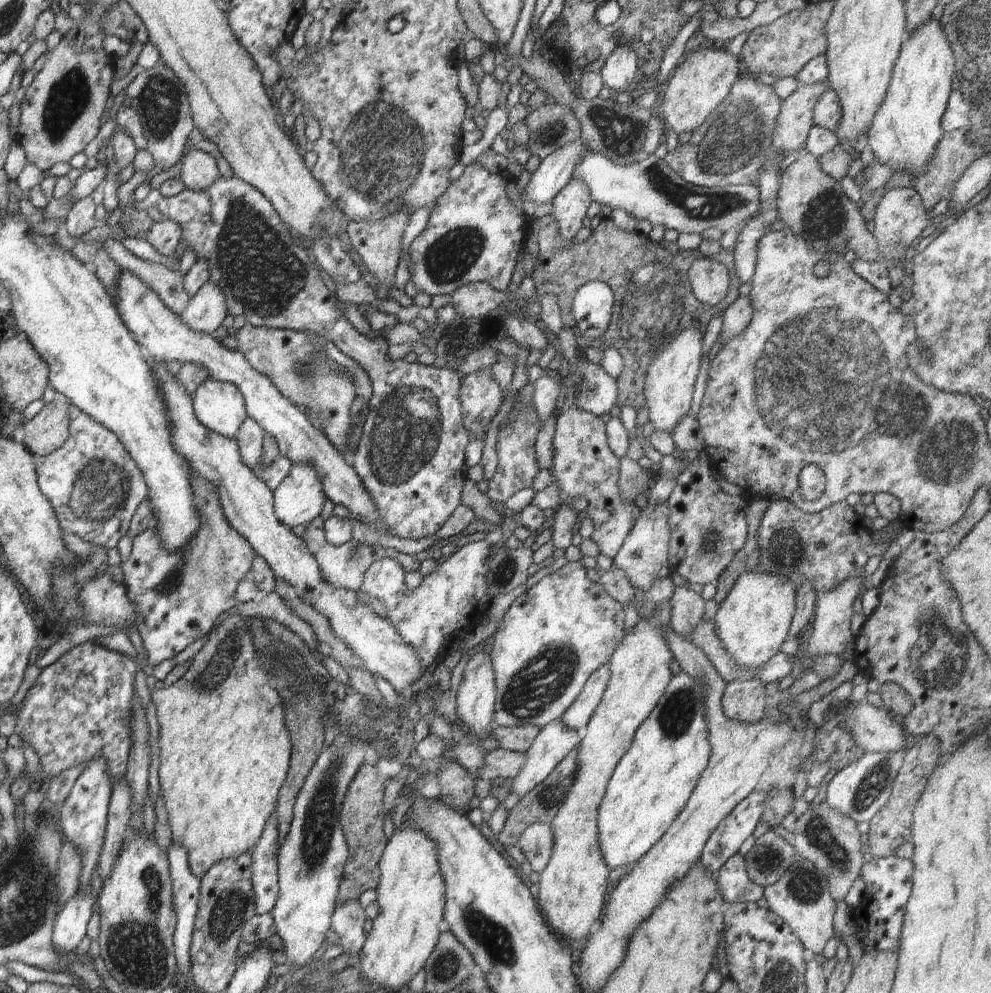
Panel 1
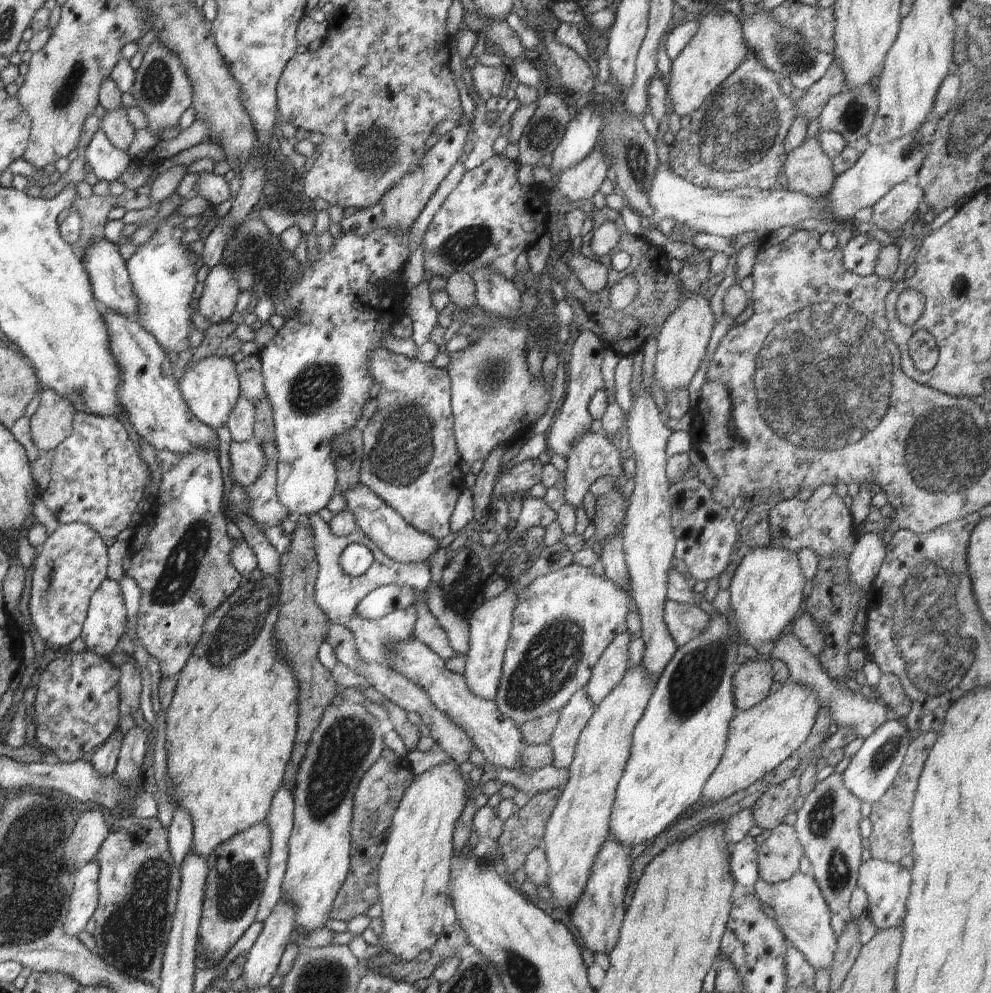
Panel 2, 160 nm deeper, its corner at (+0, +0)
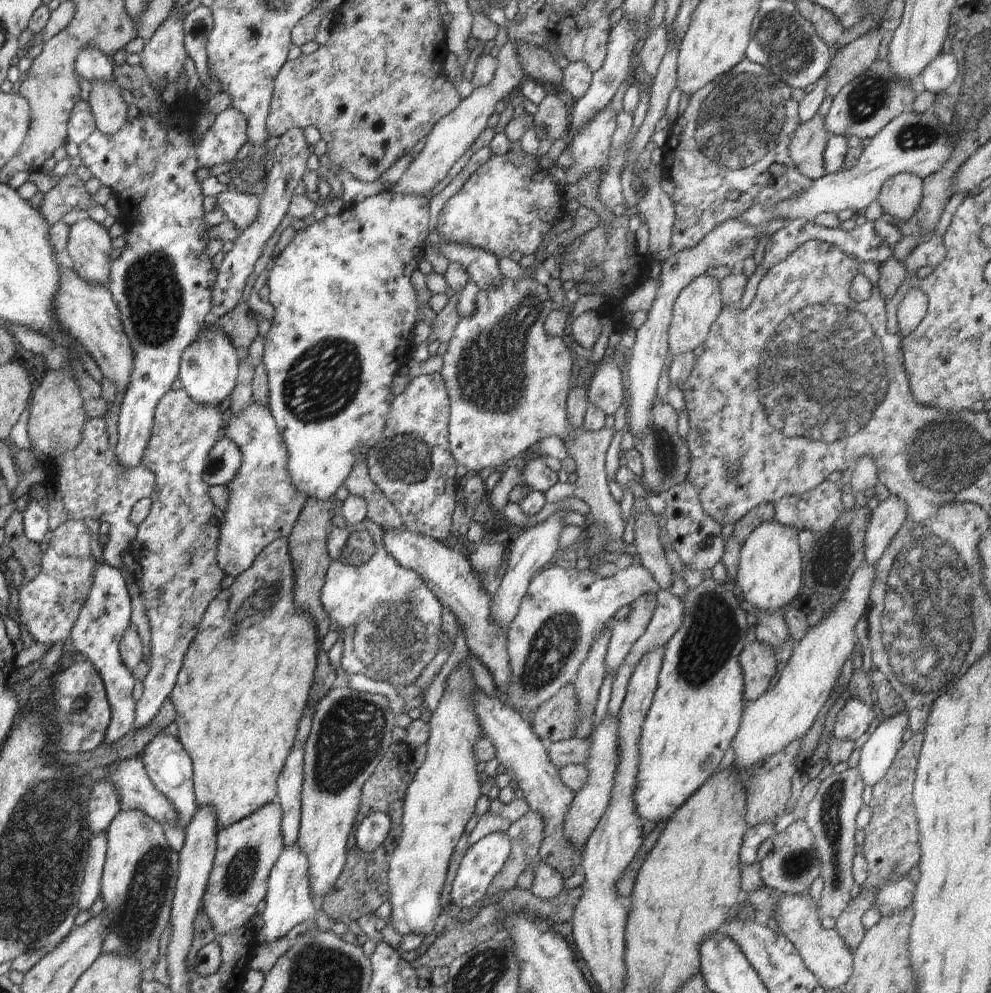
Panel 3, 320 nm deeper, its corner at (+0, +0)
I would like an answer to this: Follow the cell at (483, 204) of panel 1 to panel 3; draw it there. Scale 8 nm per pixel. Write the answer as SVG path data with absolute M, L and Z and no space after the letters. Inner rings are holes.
M524 151L492 155L444 204L436 226L441 241L470 244L496 258L510 257L514 251L523 256L536 253L552 224L573 209L550 173L540 167L536 155Z

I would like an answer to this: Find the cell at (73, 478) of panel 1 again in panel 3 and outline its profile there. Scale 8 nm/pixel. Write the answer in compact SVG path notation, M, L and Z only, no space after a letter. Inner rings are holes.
M90 418L84 424L82 440L76 448L56 456L59 464L47 468L47 485L55 485L62 493L64 506L69 519L82 521L84 518L94 518L99 522L108 522L110 541L103 550L103 560L109 565L119 568L125 576L122 565L122 551L128 551L137 535L137 526L132 525L128 516L137 500L149 497L155 487L155 476L144 465L124 469L116 460L116 452L109 448L109 435L106 420Z

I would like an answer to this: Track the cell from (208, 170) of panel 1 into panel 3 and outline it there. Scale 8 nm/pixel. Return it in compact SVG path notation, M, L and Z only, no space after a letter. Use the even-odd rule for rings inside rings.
M226 190L216 196L216 205L223 212L225 219L230 220L235 228L246 230L258 218L260 200L253 194L244 194L238 190Z

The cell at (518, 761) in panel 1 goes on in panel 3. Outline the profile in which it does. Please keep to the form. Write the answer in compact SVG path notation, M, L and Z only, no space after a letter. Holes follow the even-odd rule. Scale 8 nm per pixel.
M573 737L566 741L547 742L545 747L549 762L560 769L568 764L586 764L590 740Z

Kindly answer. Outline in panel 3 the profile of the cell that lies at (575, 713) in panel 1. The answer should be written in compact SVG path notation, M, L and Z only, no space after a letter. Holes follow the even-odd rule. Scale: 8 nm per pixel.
M655 595L640 596L638 600L634 600L634 604L630 604L630 614L624 620L613 623L605 657L606 661L604 662L605 676L614 676L616 678L618 670L622 668L624 658L628 656L632 646L646 632L657 604L656 598Z

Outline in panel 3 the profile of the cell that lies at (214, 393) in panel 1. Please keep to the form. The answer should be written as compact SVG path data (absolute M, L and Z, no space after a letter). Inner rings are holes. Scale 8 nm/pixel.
M214 325L208 326L204 332L199 333L198 340L194 340L193 344L184 350L178 379L192 402L202 406L220 406L235 388L240 362L238 352L230 344L230 338L224 334L224 330L214 328Z

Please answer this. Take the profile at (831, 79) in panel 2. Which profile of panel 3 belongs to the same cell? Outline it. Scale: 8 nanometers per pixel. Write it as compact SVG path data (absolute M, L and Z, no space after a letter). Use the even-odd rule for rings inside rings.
M882 30L869 31L831 56L824 76L826 98L834 98L846 84L856 80L856 76L870 70L870 66L876 62L883 36Z

